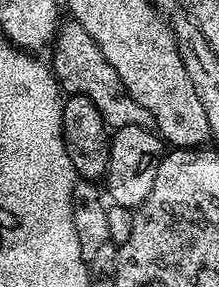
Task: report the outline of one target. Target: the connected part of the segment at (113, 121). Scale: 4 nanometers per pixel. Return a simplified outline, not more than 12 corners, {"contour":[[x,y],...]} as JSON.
{"contour":[[70,19],[52,42],[52,72],[111,130],[154,129],[92,35]]}

